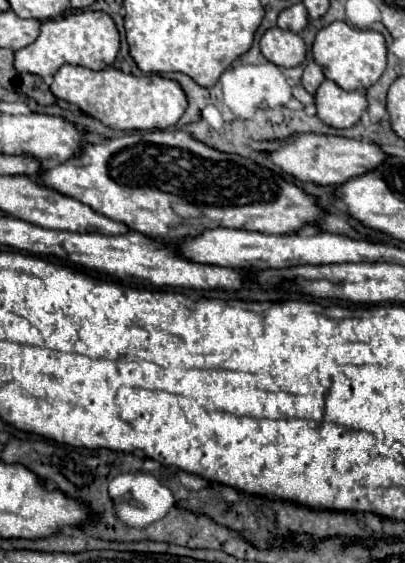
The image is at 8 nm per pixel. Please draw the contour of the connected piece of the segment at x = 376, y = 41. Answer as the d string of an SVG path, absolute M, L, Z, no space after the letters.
M333 22L317 32L313 42L313 58L319 66L323 66L325 76L339 84L343 90L365 92L373 86L387 66L387 46L385 38L373 30L359 30L345 22Z

